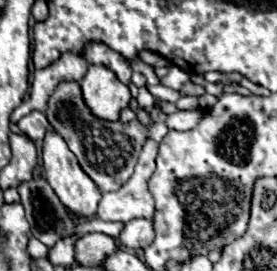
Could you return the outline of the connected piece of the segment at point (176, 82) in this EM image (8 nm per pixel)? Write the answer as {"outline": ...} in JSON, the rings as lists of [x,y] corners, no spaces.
{"outline":[[[172,66],[172,70],[168,72],[168,76],[164,76],[160,80],[160,84],[168,86],[168,88],[174,88],[174,90],[180,90],[184,84],[188,82],[188,72],[178,68],[178,66]]]}

